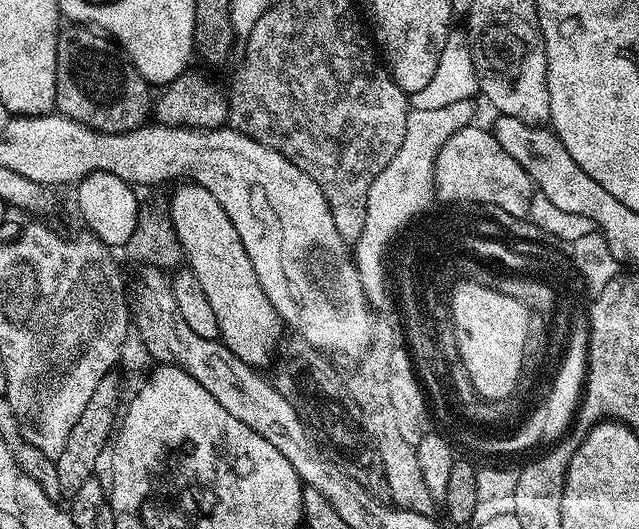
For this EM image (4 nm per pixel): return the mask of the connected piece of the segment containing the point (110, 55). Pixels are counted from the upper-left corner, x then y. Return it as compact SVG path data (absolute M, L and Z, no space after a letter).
M71 24L60 31L55 95L58 115L105 134L128 132L148 123L153 112L150 91L152 89L143 75L120 55L116 45L104 33L85 24Z

